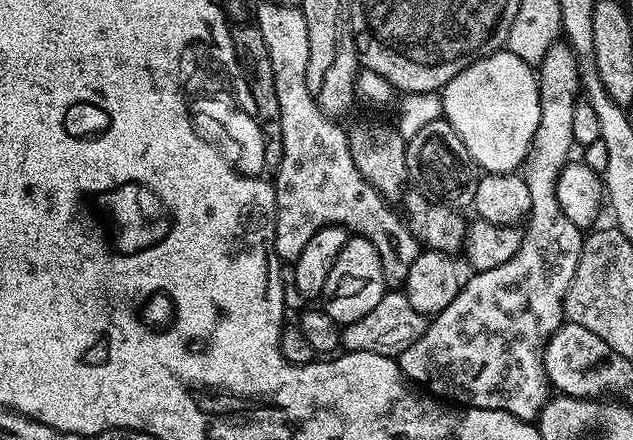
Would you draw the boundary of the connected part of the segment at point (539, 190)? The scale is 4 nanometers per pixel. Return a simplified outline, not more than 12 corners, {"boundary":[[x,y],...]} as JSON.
{"boundary":[[579,62],[538,66],[510,262],[472,272],[412,346],[411,383],[529,422],[550,399],[585,233],[558,206]]}

